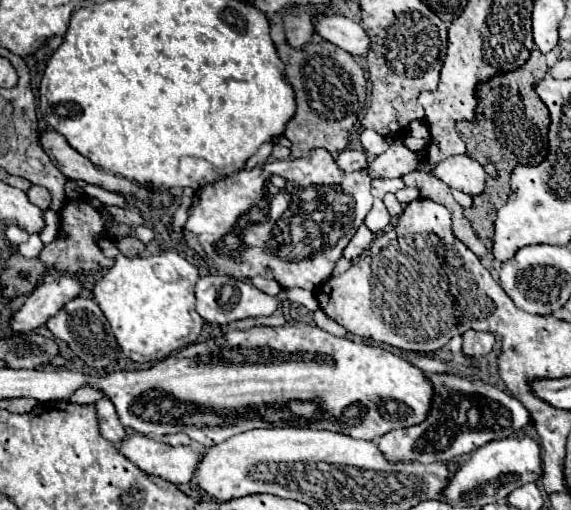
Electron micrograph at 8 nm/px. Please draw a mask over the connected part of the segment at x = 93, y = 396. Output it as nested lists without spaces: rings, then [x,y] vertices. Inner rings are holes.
[[[83,387],[83,389],[79,389],[69,401],[71,401],[71,403],[77,403],[77,405],[87,405],[87,403],[93,403],[93,401],[97,401],[97,399],[103,399],[103,393],[101,393],[101,391],[95,391],[95,389],[91,389],[91,387]]]

